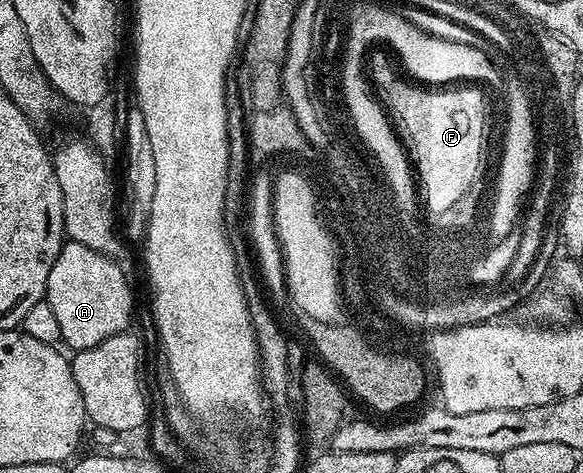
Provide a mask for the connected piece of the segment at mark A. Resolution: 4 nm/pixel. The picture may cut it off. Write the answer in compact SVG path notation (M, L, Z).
M64 240L53 271L49 271L45 299L61 326L61 342L71 351L97 347L97 343L105 343L132 323L137 302L131 298L131 285L119 263L116 258L93 251L93 247L85 247L85 243Z

